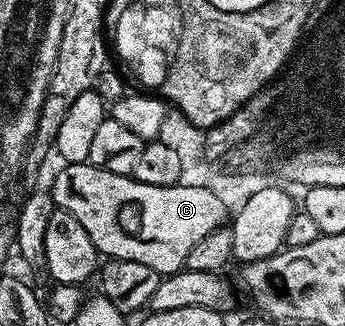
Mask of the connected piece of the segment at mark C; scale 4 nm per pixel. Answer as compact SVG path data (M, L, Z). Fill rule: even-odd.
M71 162L60 168L51 185L54 203L83 224L98 255L106 259L135 260L162 276L174 274L184 267L187 252L203 236L226 225L225 206L208 188L139 183L132 176L107 172L88 162Z

